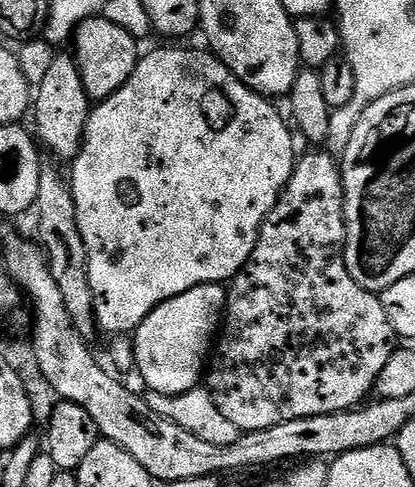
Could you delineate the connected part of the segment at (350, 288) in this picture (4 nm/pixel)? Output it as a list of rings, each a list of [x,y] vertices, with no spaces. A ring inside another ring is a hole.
[[[300,158],[293,173],[279,194],[277,205],[267,215],[263,227],[259,230],[259,240],[249,257],[249,261],[239,270],[239,274],[230,280],[227,292],[227,310],[221,324],[221,334],[213,347],[213,358],[205,375],[205,387],[210,392],[216,408],[226,420],[231,421],[240,433],[269,429],[272,425],[281,425],[284,421],[297,421],[297,417],[321,417],[338,411],[350,411],[362,404],[375,390],[377,377],[389,357],[397,350],[397,336],[389,317],[385,317],[385,305],[382,298],[374,291],[366,291],[353,277],[347,268],[343,248],[347,245],[347,222],[343,212],[343,173],[338,162],[310,163]]]

